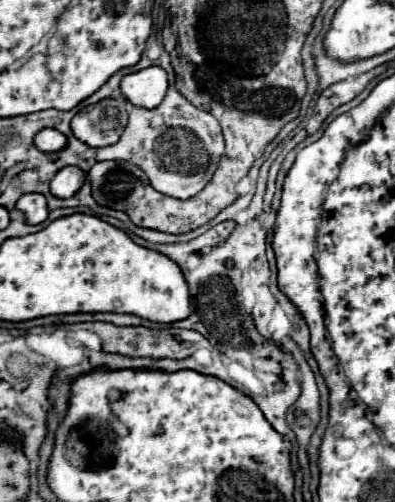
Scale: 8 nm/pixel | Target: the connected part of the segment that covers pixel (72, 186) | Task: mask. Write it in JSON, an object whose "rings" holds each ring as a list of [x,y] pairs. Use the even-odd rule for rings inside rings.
{"rings":[[[64,167],[50,181],[50,193],[54,197],[60,197],[60,199],[72,197],[82,187],[84,177],[86,177],[84,171],[78,167]]]}

